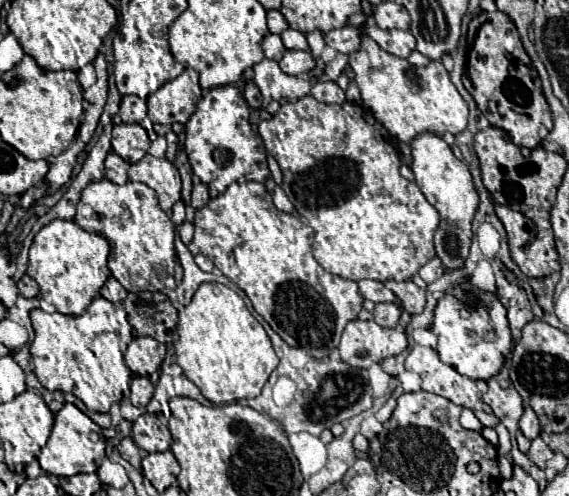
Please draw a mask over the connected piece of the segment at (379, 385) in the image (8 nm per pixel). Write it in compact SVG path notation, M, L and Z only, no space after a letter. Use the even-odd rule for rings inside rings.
M372 365L368 371L370 371L370 385L372 385L372 389L374 389L374 397L384 395L386 389L390 387L390 379L392 379L392 377L390 377L388 373L384 373L380 365Z

